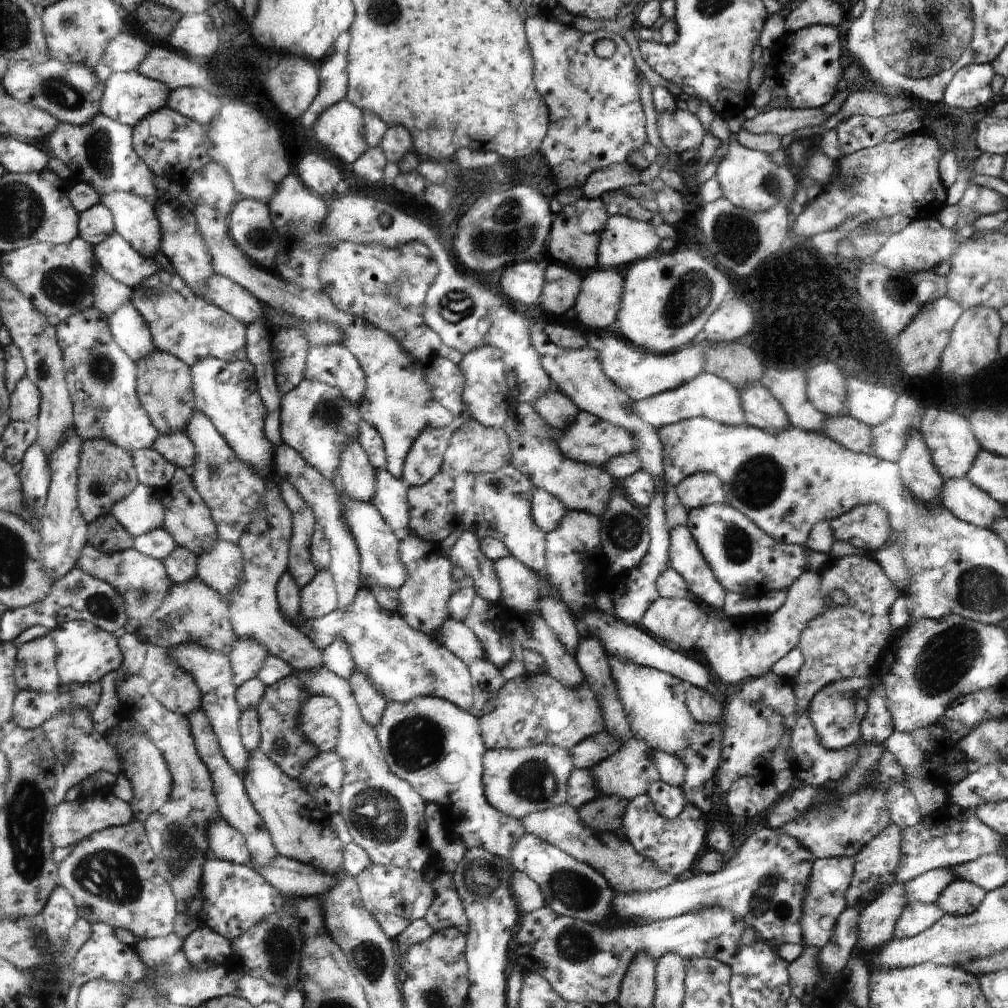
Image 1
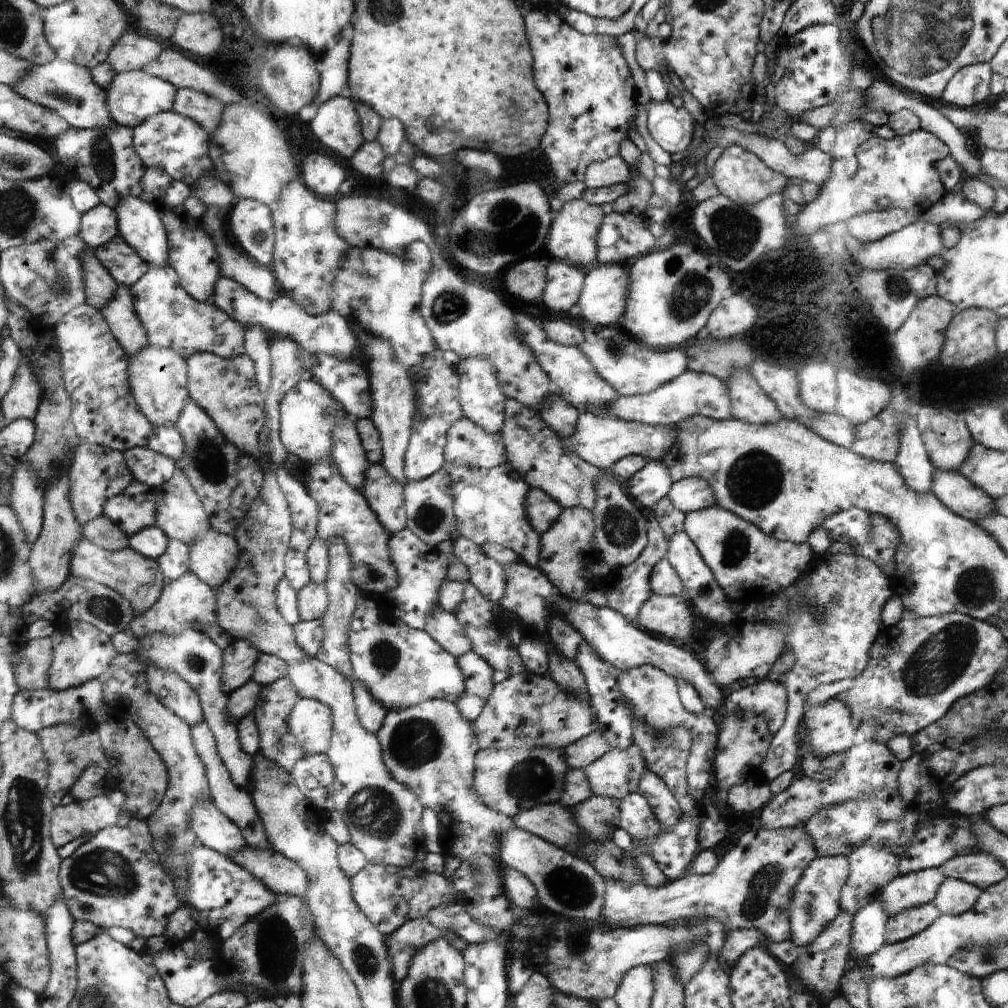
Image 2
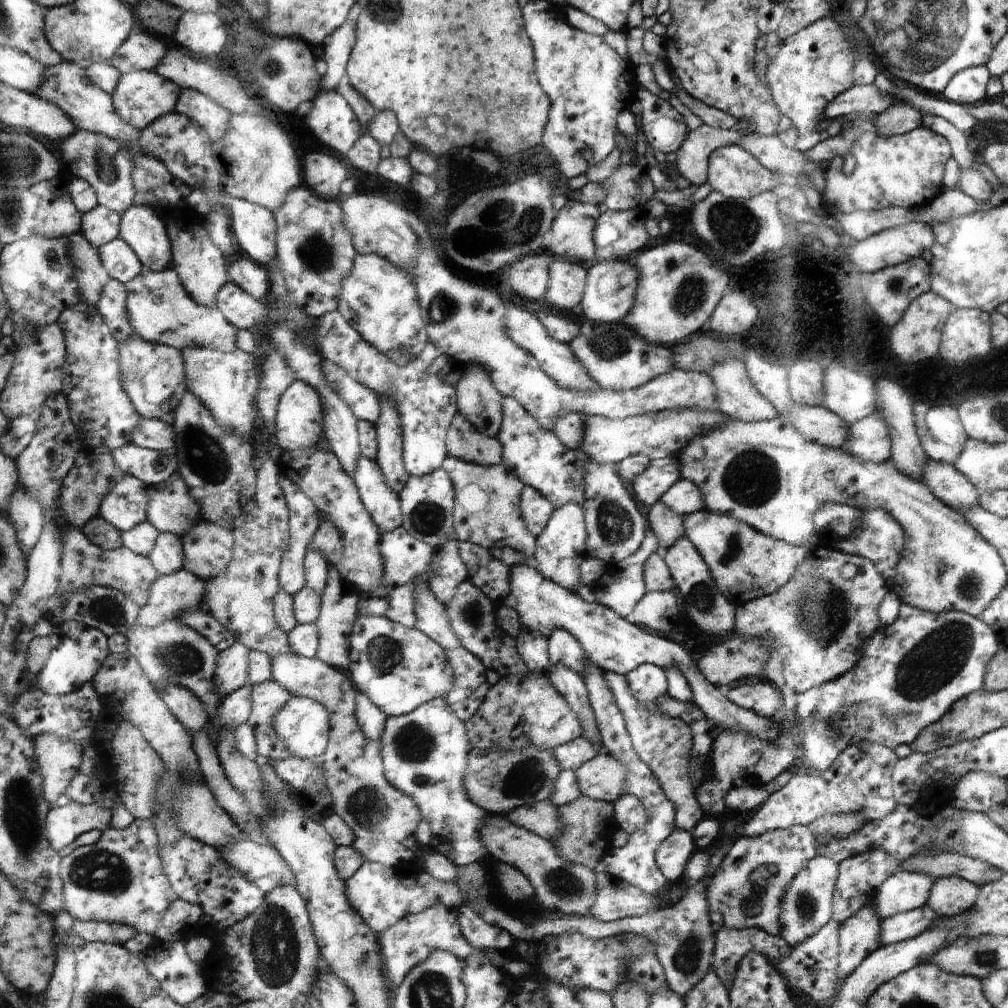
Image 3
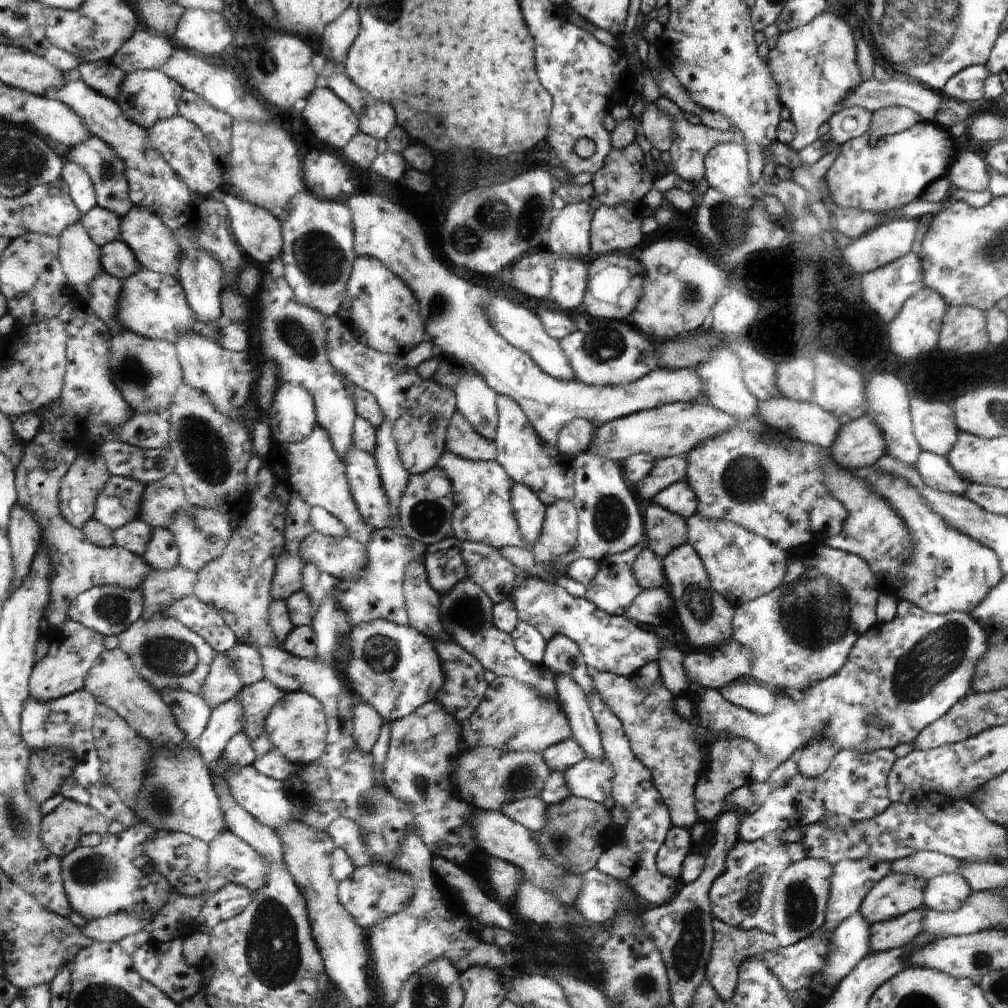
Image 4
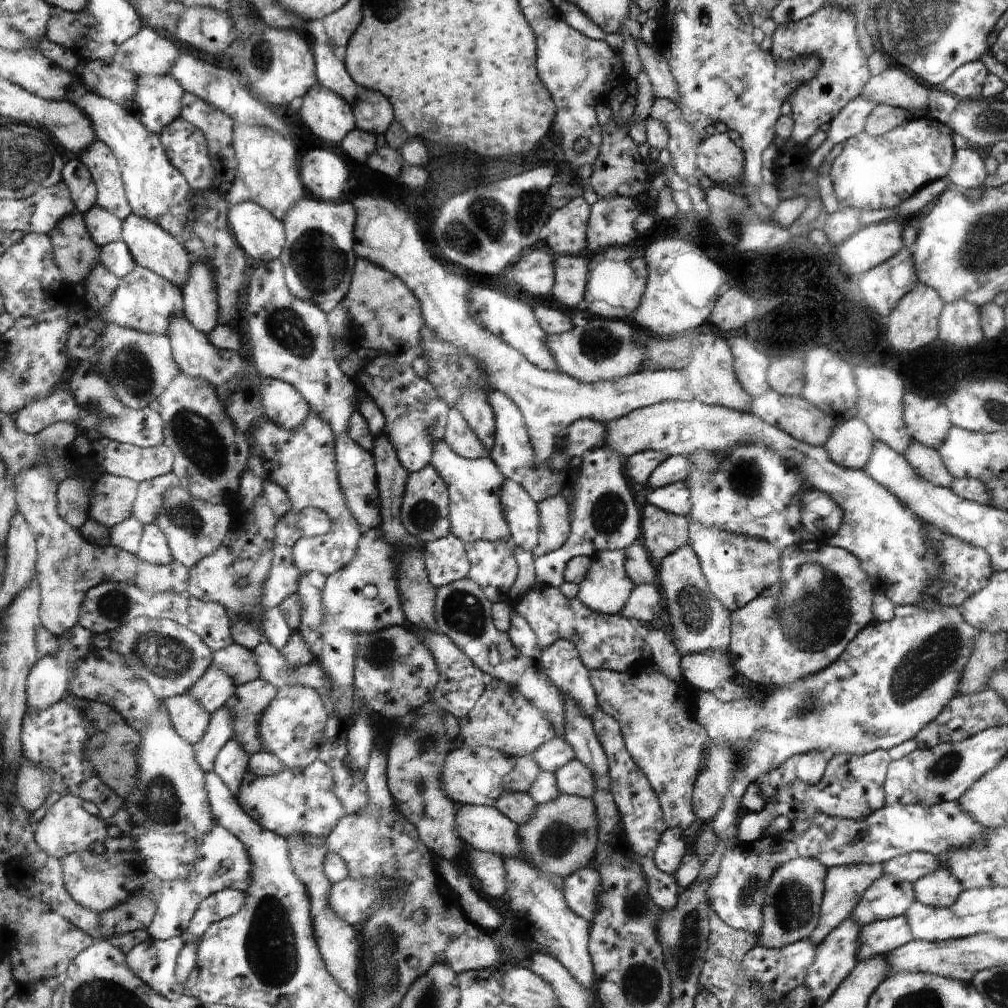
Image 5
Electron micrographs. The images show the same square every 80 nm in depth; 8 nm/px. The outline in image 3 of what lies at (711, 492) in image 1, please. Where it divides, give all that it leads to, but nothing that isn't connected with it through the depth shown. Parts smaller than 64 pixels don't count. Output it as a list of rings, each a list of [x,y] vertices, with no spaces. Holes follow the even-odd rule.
[[[690,479],[678,480],[660,501],[665,502],[666,506],[683,516],[700,512],[706,508],[705,497],[700,487]]]

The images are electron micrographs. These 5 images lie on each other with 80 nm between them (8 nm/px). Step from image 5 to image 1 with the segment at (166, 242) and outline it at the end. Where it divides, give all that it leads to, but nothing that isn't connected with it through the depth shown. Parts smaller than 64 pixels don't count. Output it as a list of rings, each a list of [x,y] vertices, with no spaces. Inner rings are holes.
[[[110,193],[102,202],[113,212],[116,232],[146,258],[157,260],[162,230],[153,204],[134,193]]]

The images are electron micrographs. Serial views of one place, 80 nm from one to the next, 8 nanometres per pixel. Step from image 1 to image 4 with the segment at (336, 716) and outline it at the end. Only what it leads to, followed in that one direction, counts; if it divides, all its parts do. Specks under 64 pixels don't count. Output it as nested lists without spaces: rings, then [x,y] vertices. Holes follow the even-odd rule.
[[[294,691],[285,694],[285,698],[269,714],[266,720],[267,734],[275,751],[284,755],[290,762],[306,766],[317,761],[328,745],[328,714],[314,695]]]

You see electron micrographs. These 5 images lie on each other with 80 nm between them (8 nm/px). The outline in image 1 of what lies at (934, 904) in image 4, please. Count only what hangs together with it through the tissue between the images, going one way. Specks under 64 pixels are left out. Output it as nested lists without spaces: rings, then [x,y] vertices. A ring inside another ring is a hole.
[[[957,878],[942,891],[936,903],[945,914],[967,915],[978,908],[986,893],[987,891],[973,882]]]

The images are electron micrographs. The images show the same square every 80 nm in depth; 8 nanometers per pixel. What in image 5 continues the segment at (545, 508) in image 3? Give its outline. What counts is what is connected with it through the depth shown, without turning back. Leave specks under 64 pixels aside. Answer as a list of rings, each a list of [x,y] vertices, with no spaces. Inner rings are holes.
[[[506,479],[502,485],[501,501],[509,523],[509,543],[532,553],[540,536],[541,514],[538,502],[525,487],[510,479]]]

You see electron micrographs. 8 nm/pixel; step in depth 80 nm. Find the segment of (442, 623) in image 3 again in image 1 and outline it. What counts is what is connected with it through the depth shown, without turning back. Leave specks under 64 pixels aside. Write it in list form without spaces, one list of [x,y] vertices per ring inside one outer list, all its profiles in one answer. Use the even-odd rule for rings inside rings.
[[[448,618],[434,637],[467,665],[487,658],[484,643],[464,622]]]

